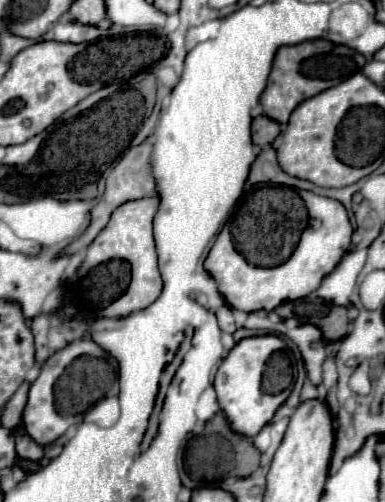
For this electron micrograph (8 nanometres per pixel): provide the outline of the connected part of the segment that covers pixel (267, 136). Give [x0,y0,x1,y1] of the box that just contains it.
[251,115,281,147]

